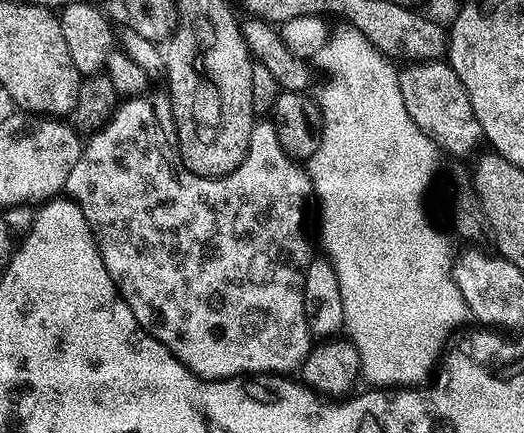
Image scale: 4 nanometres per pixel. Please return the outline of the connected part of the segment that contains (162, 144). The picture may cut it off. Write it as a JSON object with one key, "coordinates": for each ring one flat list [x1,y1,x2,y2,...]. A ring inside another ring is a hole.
{"coordinates":[[169,94,131,95,117,104,114,114,101,128,95,130,85,140,80,161,76,161,72,173,68,173,65,194,84,213,84,221,88,221,90,232,98,244,98,252,104,261,104,269,112,277,122,300,132,309,136,321,160,345,164,345,194,375,201,379,236,379,256,375,276,375,276,323,280,323,280,287,268,287,268,283,282,279,282,269,278,269,278,259,286,259,286,253,302,253,302,247,312,247,306,236,306,202,311,202,312,188,307,168,299,160,293,159,280,145,280,137,276,137,273,122,255,122,252,137,248,145,248,153,244,161,232,173,223,179,202,179,193,175,184,165,182,154,178,152,178,130,174,128,174,114,170,108],[274,267,278,275,274,275]]}

